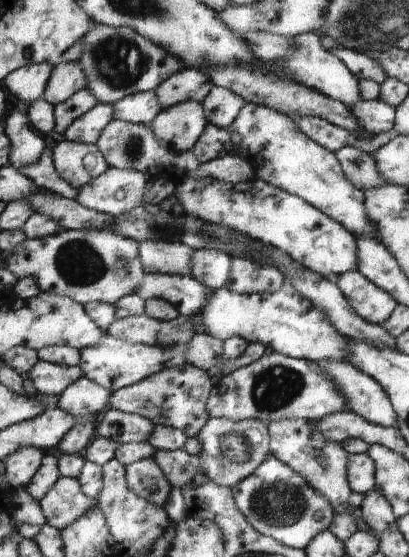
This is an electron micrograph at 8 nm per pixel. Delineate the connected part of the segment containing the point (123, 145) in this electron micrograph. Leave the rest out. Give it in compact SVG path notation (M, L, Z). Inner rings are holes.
M114 119L106 126L96 146L103 153L106 164L119 169L134 169L143 172L150 181L166 178L173 182L183 182L186 178L193 177L199 168L199 159L193 151L178 153L155 138L151 127L120 119Z

